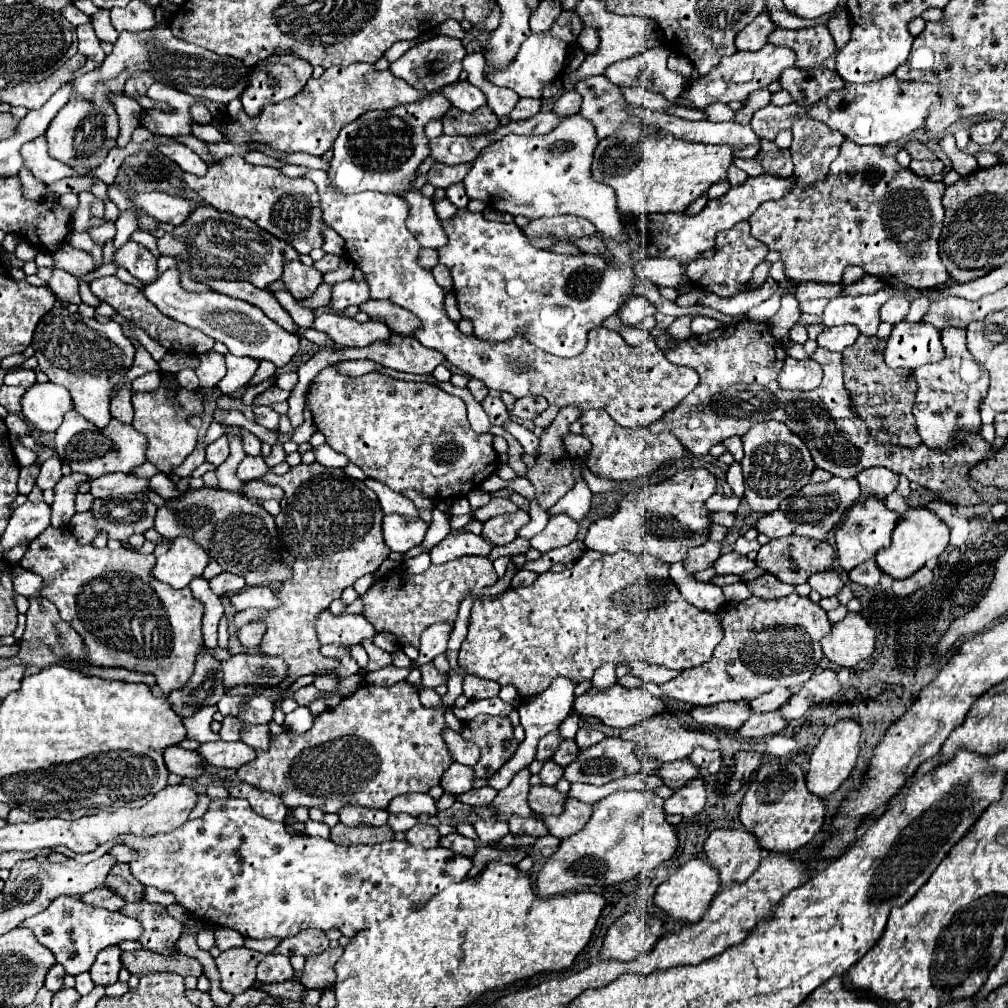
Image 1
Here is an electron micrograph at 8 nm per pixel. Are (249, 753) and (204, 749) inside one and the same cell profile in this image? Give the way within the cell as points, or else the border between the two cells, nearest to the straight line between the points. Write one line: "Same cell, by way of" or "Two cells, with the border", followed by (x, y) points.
Same cell, by way of (218, 748)

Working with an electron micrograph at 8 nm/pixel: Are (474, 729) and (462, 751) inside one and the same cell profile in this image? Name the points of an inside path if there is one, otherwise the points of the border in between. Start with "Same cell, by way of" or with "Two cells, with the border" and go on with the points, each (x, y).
Two cells, with the border (461, 733), (463, 740), (466, 740), (471, 744), (475, 744), (475, 746), (477, 746), (478, 748), (478, 751), (480, 751), (479, 761), (473, 767)

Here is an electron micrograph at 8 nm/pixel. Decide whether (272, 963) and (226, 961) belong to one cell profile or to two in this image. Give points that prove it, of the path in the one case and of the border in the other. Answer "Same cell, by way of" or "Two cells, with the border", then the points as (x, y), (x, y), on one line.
Two cells, with the border (256, 981), (256, 969), (257, 966), (261, 963), (261, 960), (264, 958), (264, 955)

